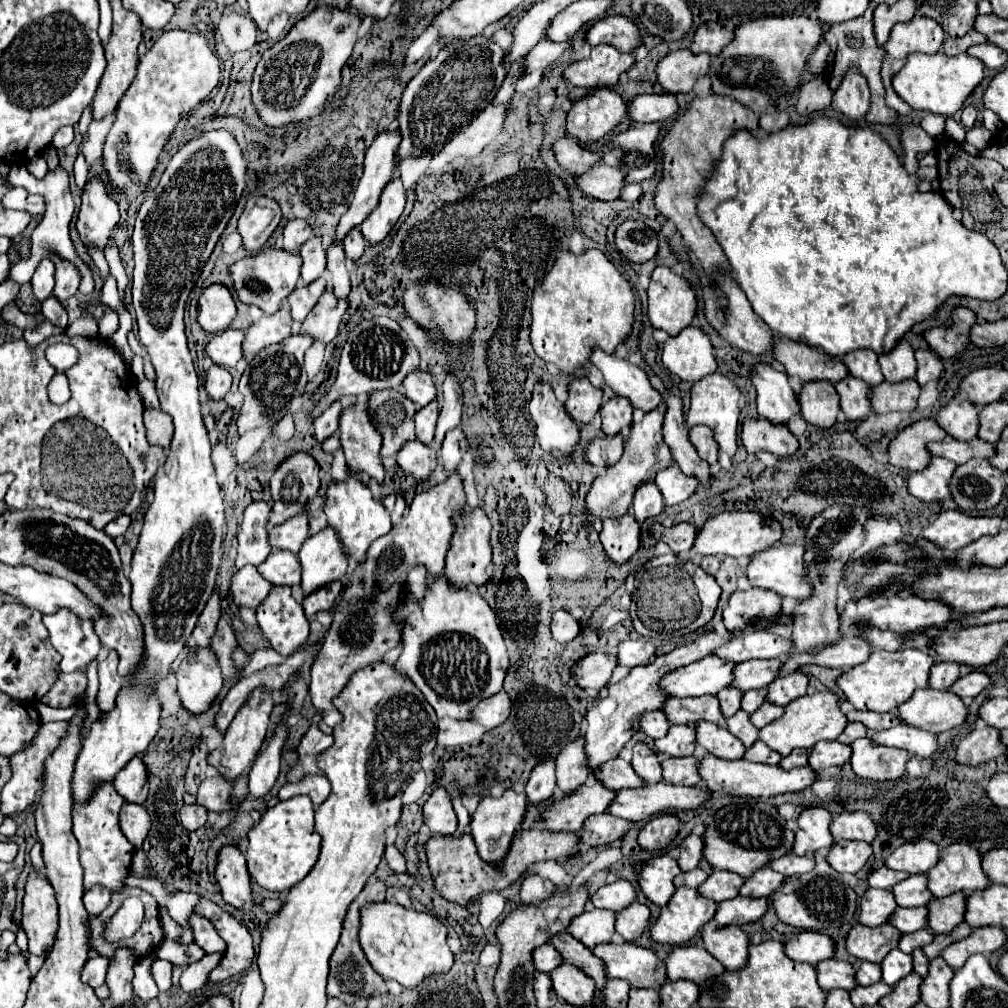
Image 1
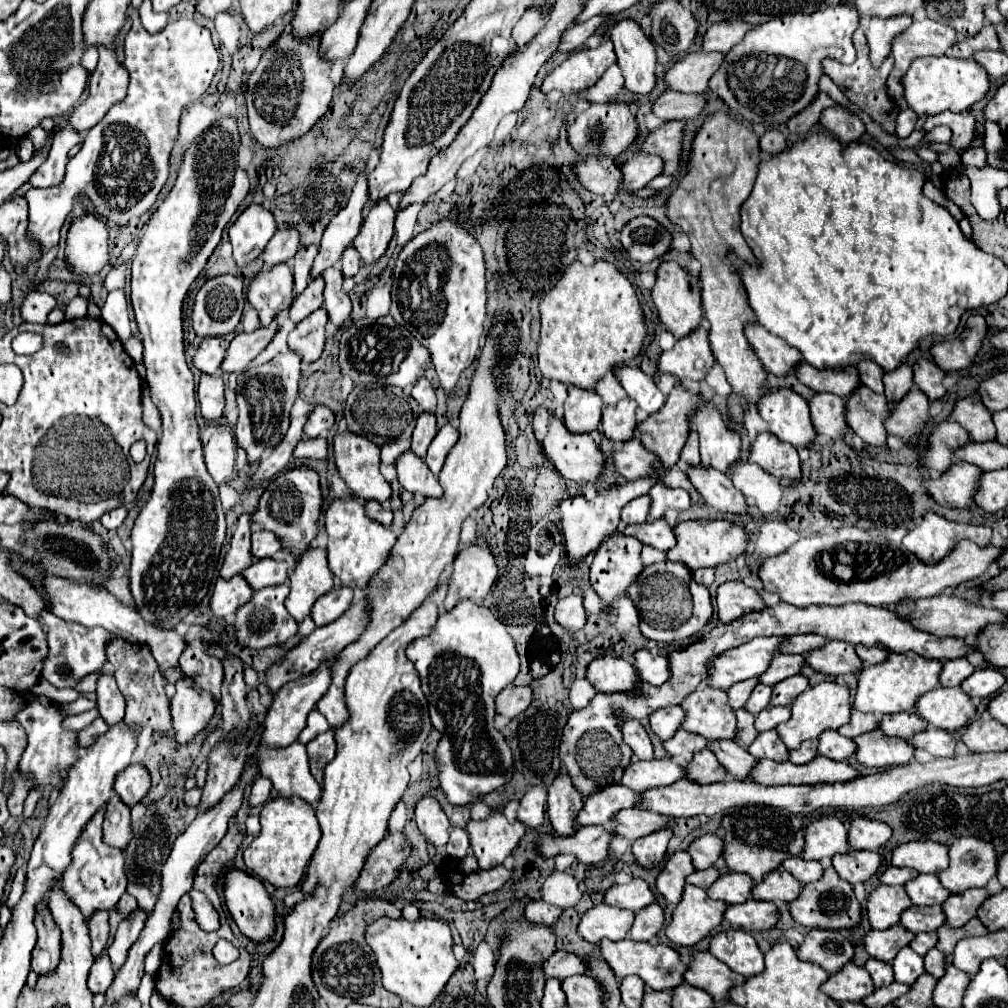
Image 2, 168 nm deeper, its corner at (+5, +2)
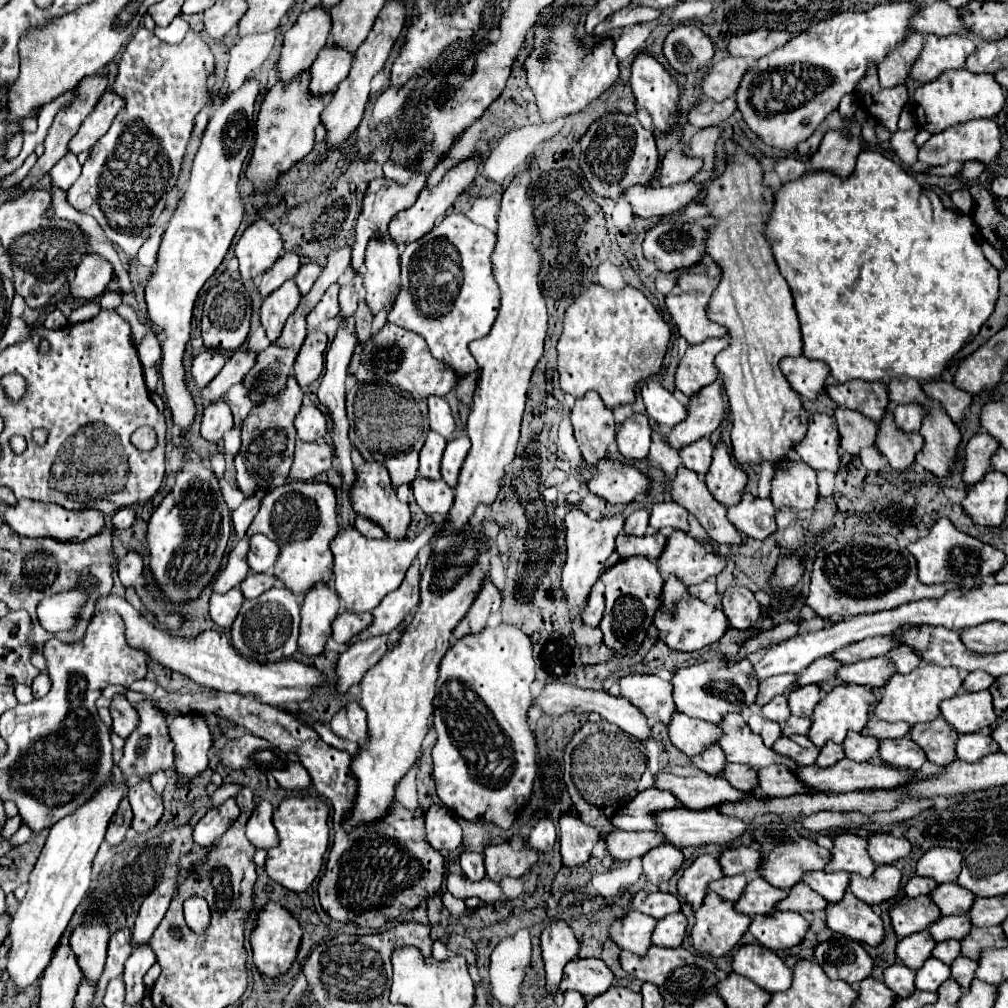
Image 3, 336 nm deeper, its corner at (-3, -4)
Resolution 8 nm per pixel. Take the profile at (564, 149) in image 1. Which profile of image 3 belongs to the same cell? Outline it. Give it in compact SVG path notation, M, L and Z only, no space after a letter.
M684 182L674 186L632 186L624 192L622 200L632 204L636 216L654 218L668 216L682 210L688 202L692 202L700 192L702 184Z

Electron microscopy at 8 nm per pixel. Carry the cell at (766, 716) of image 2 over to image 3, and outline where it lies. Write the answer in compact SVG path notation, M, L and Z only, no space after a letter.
M790 716L788 722L786 722L786 726L784 726L784 730L782 730L782 734L784 734L784 736L790 736L790 734L808 734L810 724L812 724L812 722L810 722L808 718Z

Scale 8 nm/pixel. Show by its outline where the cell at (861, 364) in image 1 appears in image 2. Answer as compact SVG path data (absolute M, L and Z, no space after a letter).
M862 360L858 362L858 374L860 374L860 382L864 386L870 386L874 392L882 394L884 392L884 386L882 386L882 368L876 364L876 362L870 362L870 360Z

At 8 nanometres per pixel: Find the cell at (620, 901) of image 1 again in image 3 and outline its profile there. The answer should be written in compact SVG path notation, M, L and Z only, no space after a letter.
M638 892L632 900L632 908L660 920L668 914L680 912L680 900L670 892Z

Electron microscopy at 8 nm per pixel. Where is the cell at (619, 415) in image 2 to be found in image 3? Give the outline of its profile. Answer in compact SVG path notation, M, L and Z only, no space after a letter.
M632 414L618 430L616 442L620 454L628 460L646 460L650 450L650 424L644 414Z

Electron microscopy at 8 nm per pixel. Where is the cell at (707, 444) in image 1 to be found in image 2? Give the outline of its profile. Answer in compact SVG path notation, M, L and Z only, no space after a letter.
M690 430L688 440L680 452L680 460L690 464L690 466L698 466L700 464L700 452L698 452L698 434L694 430Z

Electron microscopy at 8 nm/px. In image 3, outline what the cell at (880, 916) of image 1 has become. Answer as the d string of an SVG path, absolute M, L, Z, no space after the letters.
M930 896L902 898L890 908L892 926L900 938L928 930L930 924L934 924L934 920L938 920L940 916L942 914L938 912L938 906L930 900Z

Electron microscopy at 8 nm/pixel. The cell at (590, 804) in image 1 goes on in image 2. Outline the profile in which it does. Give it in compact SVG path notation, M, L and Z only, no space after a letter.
M612 784L598 794L590 794L590 798L584 798L584 806L578 812L578 826L590 826L590 824L600 824L610 828L612 816L620 808L630 808L640 800L638 792L632 792L630 788L622 784Z

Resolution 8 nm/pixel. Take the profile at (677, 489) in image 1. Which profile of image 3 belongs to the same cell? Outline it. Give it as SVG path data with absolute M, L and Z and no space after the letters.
M658 502L658 504L652 506L650 526L654 530L674 528L674 530L688 532L688 528L690 528L688 526L688 512L680 504L674 504L674 502Z

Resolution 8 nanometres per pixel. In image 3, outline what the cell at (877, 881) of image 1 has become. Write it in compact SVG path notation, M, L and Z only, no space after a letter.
M914 876L910 878L910 882L906 884L906 896L908 898L916 898L916 896L922 896L922 894L930 894L934 892L934 888L938 886L936 880L930 880L930 878L922 878L922 876Z

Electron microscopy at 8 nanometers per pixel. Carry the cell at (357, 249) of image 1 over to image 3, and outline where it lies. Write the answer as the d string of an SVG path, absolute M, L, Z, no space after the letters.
M358 276L354 284L340 288L340 318L344 322L350 322L350 318L354 316L360 296L362 296L362 280Z

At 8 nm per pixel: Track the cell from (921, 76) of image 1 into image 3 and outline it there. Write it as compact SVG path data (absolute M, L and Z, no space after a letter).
M966 68L948 70L938 80L926 82L914 92L914 114L918 126L938 134L954 124L970 122L974 118L994 118L1006 104L1004 88L994 80L992 74L974 74Z

